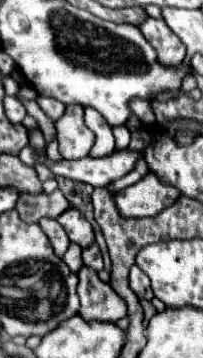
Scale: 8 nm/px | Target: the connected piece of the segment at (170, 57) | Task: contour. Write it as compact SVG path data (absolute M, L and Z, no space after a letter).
M147 18L139 30L145 36L145 40L157 50L159 62L163 62L163 65L173 66L184 60L185 44L177 38L177 34L173 34L173 30L169 30L165 20Z

